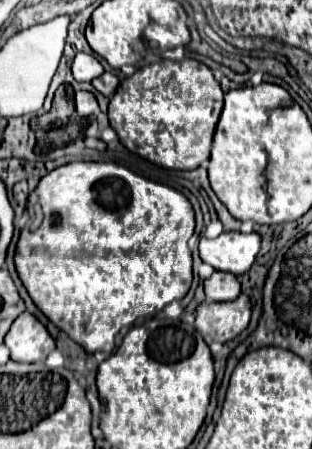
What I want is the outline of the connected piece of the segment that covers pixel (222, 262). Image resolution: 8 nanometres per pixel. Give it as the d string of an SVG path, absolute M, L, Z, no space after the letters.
M227 231L227 233L221 233L219 237L215 239L207 239L203 237L201 243L199 243L199 251L201 251L201 259L205 263L209 263L211 267L219 269L219 271L229 271L233 275L243 275L251 269L251 265L255 263L255 257L261 249L261 237L257 233L241 233L241 231Z

